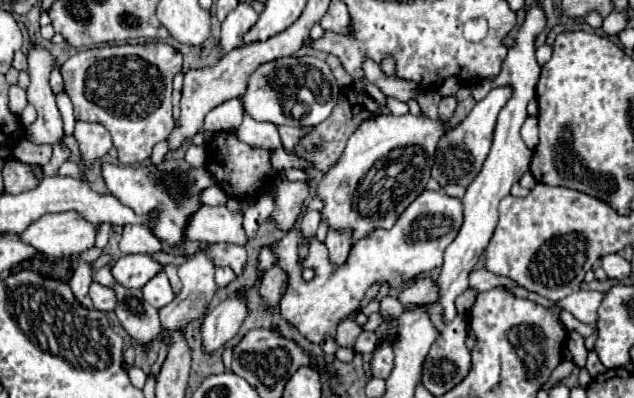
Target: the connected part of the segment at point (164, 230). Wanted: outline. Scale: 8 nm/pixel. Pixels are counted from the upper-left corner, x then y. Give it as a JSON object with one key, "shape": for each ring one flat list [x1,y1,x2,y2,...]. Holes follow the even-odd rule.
{"shape":[[168,158,158,166,148,162,136,168,104,164,102,174,112,196,122,200,122,204,132,208,136,214,146,216,148,218,146,228,170,248,180,248,184,244,186,224,190,222,190,216,194,216,194,212,198,212,198,208,202,206,200,202,202,190,216,186,214,176,210,176,210,172,206,172,204,166,190,168,190,164,186,164,184,158],[168,190,174,190,174,192,168,192],[152,212,158,212,158,218,152,218,150,216]]}

